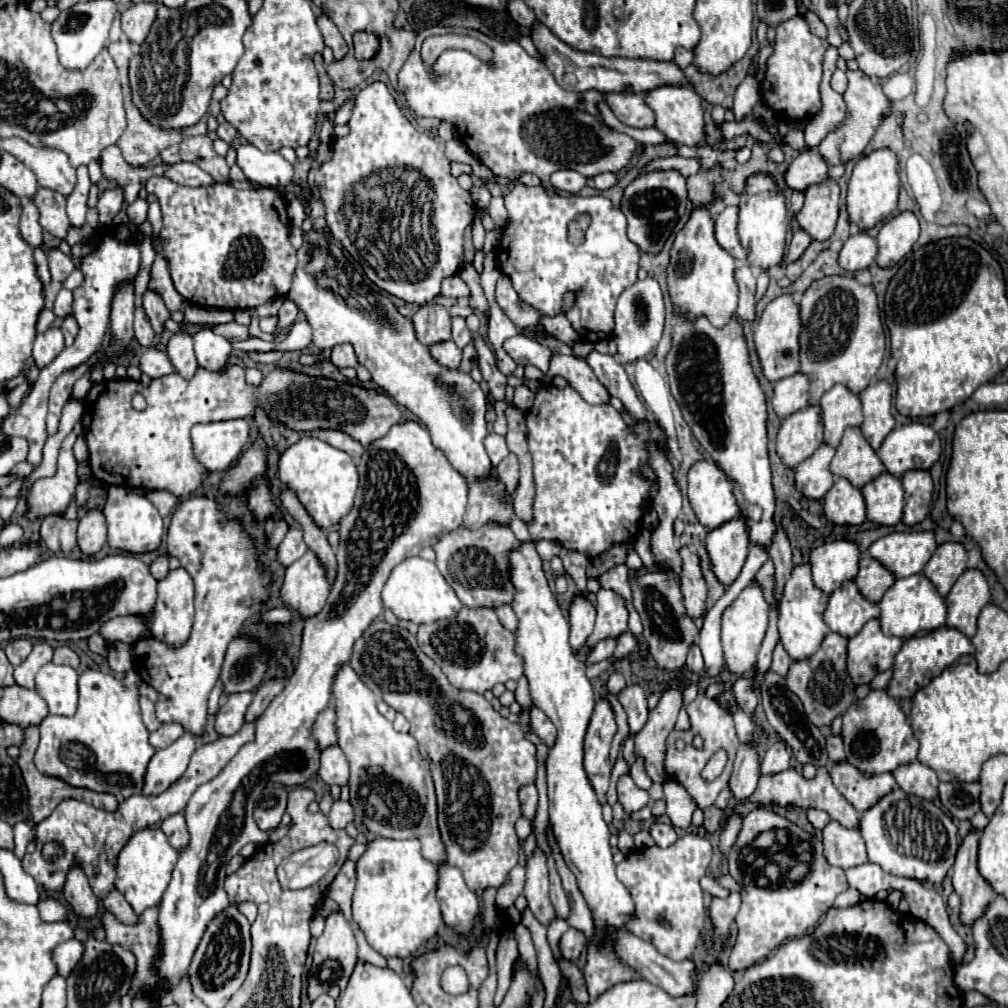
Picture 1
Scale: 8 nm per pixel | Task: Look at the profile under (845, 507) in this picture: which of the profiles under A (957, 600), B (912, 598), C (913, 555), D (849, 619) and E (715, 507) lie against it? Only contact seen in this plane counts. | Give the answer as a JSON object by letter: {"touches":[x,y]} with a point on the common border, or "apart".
{"A":"apart","B":"apart","C":"apart","D":"apart","E":"apart"}

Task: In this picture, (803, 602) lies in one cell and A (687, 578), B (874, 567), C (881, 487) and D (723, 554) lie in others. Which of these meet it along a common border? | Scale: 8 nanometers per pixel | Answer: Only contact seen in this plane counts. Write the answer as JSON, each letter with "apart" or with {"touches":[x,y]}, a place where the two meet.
{"A":"apart","B":"apart","C":"apart","D":"apart"}

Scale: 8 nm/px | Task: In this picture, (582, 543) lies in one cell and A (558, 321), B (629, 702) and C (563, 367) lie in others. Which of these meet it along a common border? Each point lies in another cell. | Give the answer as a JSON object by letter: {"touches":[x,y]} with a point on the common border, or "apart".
{"A":"apart","B":"apart","C":{"touches":[584,399]}}

